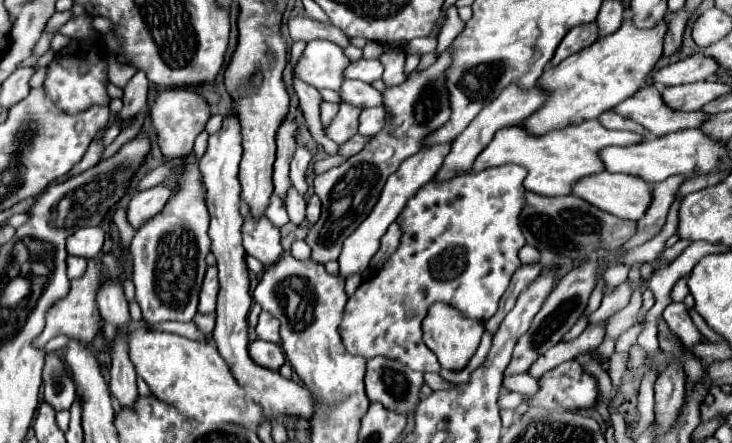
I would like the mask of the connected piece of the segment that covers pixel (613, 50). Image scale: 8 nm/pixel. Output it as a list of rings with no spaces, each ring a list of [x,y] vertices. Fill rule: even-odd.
[[[624,17],[618,31],[596,39],[590,47],[582,49],[582,53],[574,53],[560,65],[546,69],[538,85],[548,91],[548,101],[536,113],[524,119],[526,131],[546,133],[552,129],[562,129],[570,125],[570,121],[580,123],[586,119],[596,119],[604,111],[632,97],[644,85],[648,73],[662,57],[666,19],[658,23],[660,25],[650,29],[638,29],[630,17]]]

